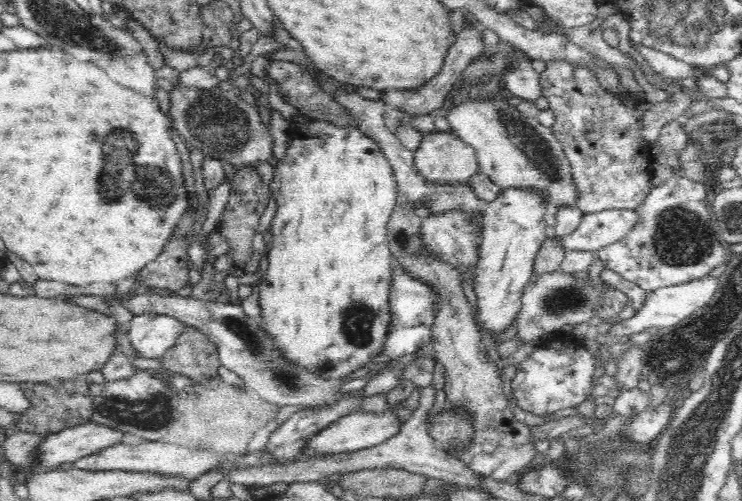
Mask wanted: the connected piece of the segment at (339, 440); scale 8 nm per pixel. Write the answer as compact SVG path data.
M387 404L386 408L381 411L370 411L362 409L361 411L355 412L344 416L340 420L336 420L334 424L331 424L324 432L321 432L307 448L302 451L346 451L347 449L353 449L358 451L360 449L367 449L379 444L386 442L389 438L396 436L398 432L402 430L402 426L406 424L406 420L398 414L398 408L396 405Z

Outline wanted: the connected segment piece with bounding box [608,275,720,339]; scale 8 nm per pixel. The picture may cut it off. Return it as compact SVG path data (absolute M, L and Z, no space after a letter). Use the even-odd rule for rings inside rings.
M706 275L701 279L692 280L692 282L681 284L680 286L660 288L656 292L650 292L646 308L642 312L636 313L633 318L621 324L614 324L609 329L608 338L611 339L616 336L620 339L624 335L642 332L647 327L663 329L681 324L686 318L693 317L696 312L706 309L710 302L714 300L714 296L718 290L720 290L720 279L716 278L716 276Z

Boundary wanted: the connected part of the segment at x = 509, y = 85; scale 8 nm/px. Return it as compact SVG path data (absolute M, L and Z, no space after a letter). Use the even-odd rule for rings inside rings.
M527 60L518 66L518 69L507 74L507 78L502 83L502 90L507 93L507 96L530 103L538 102L543 97L539 82L541 74L536 73Z

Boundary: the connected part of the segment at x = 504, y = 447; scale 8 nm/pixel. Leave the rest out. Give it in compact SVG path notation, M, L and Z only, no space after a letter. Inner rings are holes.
M398 202L394 208L391 218L386 225L387 239L389 242L389 251L397 265L407 278L423 284L435 297L433 302L435 311L430 323L429 347L435 351L435 360L445 368L446 380L444 391L446 393L445 406L448 405L468 405L476 413L476 424L478 427L478 436L473 448L470 448L464 456L464 462L470 465L470 468L484 475L492 476L498 480L511 480L522 470L536 464L538 448L536 448L536 437L532 427L520 422L512 414L509 402L504 393L502 393L501 378L497 373L495 363L487 360L486 355L480 348L479 330L476 328L474 320L474 306L470 304L468 296L464 294L462 287L462 274L460 267L452 261L444 259L438 255L425 240L424 218L417 212L417 207L410 202Z

